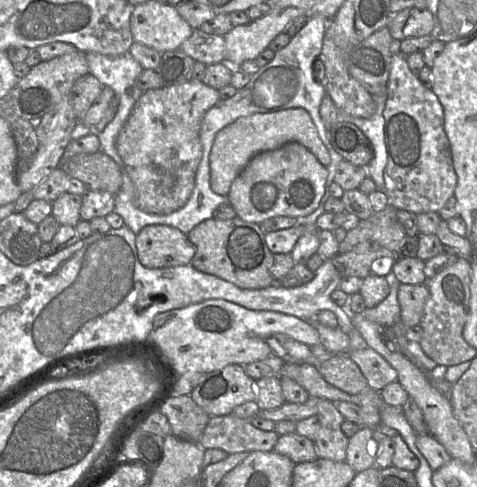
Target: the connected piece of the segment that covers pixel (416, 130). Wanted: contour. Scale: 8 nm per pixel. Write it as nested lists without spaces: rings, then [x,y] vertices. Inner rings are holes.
[[[394,40],[394,53],[391,57],[391,70],[387,85],[387,101],[383,112],[388,158],[384,170],[386,195],[389,205],[396,209],[407,210],[416,215],[428,212],[438,213],[451,197],[455,197],[457,187],[450,143],[444,129],[444,110],[436,94],[426,88],[418,76],[411,72],[406,57],[407,55],[400,52],[400,41]]]

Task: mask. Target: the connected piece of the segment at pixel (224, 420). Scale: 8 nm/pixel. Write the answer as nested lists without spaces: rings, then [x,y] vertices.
[[[232,413],[210,416],[198,444],[205,449],[222,449],[228,454],[251,451],[272,451],[279,434],[256,428],[249,419]]]

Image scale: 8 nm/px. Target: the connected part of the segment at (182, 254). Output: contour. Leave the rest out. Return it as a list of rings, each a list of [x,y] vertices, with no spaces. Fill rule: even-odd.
[[[147,225],[136,235],[135,245],[140,262],[147,268],[191,264],[195,246],[187,234],[168,225]]]

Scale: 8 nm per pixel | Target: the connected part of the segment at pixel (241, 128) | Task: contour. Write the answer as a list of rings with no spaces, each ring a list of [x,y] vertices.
[[[301,107],[271,113],[255,113],[241,117],[219,130],[210,152],[210,187],[219,195],[228,195],[234,179],[244,169],[252,157],[261,152],[275,150],[290,142],[298,142],[307,147],[328,167],[331,157],[321,141],[316,125],[310,114]]]

